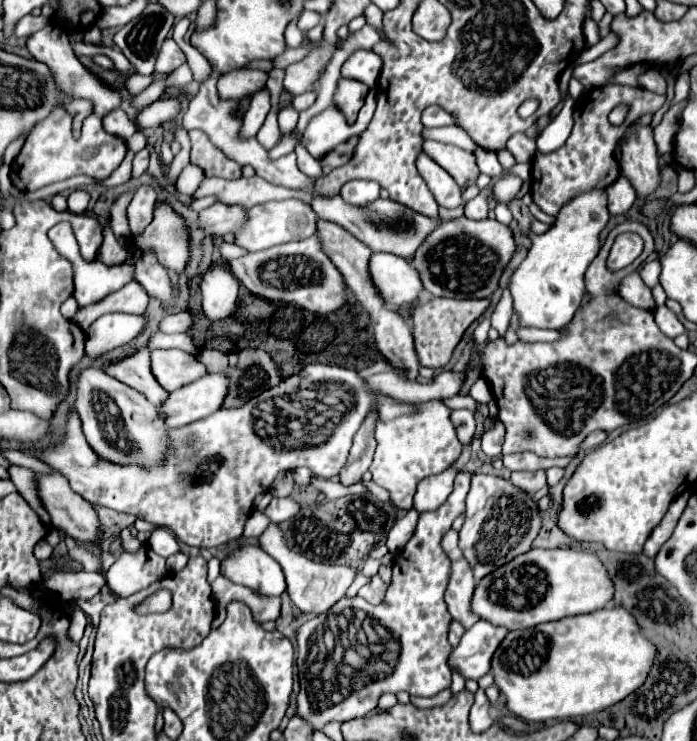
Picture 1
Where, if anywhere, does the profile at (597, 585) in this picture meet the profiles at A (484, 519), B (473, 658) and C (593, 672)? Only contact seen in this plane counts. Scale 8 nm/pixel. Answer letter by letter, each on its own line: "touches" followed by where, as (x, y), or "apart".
A: touches (504, 563)
B: touches (495, 623)
C: touches (562, 619)

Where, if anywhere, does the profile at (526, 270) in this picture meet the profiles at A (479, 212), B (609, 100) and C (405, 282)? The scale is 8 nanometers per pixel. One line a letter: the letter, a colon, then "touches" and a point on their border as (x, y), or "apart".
A: apart
B: touches (578, 195)
C: apart

